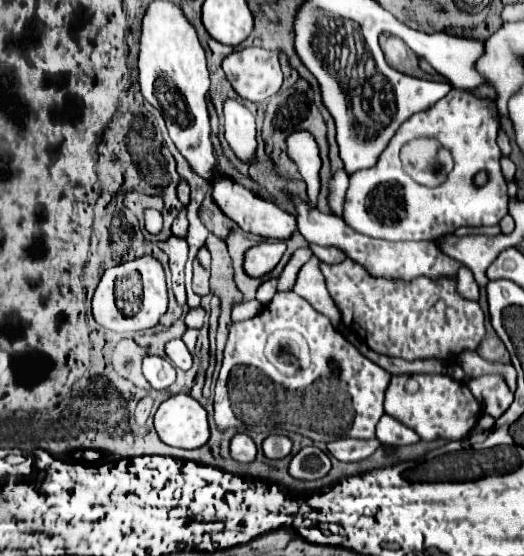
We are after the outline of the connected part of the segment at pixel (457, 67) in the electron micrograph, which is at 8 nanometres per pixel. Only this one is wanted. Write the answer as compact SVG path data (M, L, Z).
M397 19L397 23L391 23L393 27L391 27L391 31L385 31L385 33L391 33L391 35L397 35L397 37L401 37L417 55L421 55L435 71L439 71L443 77L447 77L449 81L451 81L451 85L455 87L455 89L463 89L463 91L471 91L471 89L475 89L475 87L479 87L479 85L483 85L483 77L475 71L475 61L479 59L479 55L483 53L483 43L481 41L475 41L475 39L463 39L463 37L455 37L455 35L449 35L449 33L423 33L423 31L417 31L417 29L411 29L409 25L405 25L405 23L401 23L399 19Z

